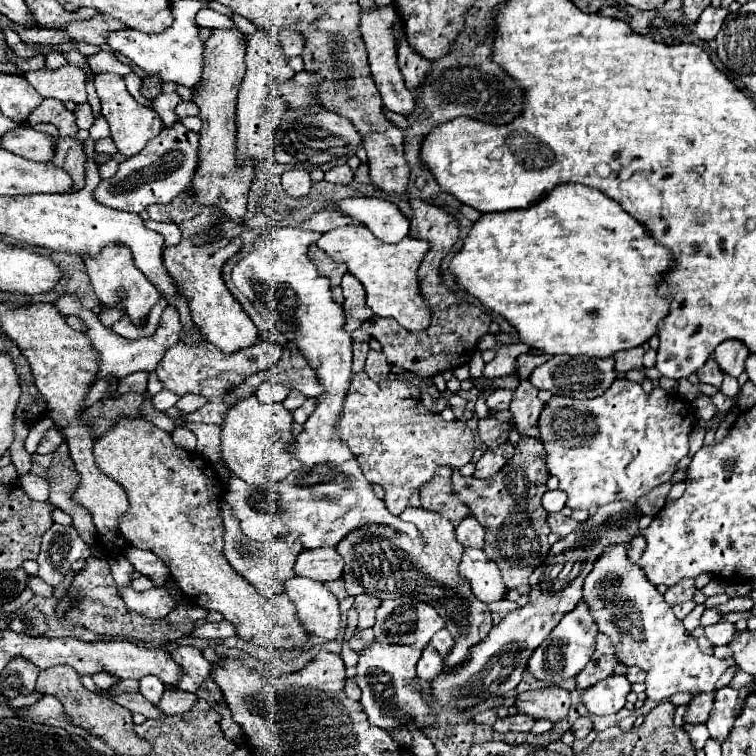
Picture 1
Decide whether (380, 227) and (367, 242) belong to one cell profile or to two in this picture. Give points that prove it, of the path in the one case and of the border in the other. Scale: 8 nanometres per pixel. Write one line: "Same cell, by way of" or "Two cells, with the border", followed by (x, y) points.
Two cells, with the border (354, 222), (366, 225), (377, 239), (385, 243), (399, 243), (403, 237), (409, 235)

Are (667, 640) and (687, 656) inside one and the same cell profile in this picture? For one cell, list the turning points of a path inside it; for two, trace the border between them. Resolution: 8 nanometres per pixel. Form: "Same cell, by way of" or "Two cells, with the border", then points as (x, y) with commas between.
Same cell, by way of (664, 654)

